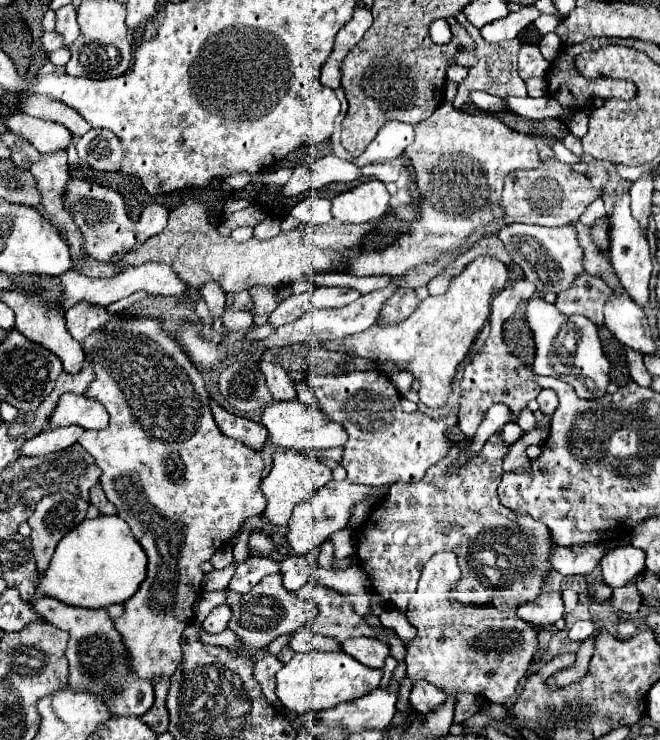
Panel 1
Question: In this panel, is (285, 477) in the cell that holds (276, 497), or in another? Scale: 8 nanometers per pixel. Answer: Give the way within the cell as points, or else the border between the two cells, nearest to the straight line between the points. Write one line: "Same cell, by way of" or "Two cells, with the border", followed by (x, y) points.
Same cell, by way of (280, 487)

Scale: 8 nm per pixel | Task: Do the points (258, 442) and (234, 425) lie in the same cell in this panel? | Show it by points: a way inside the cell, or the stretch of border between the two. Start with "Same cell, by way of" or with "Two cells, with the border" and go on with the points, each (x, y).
Same cell, by way of (245, 438)

